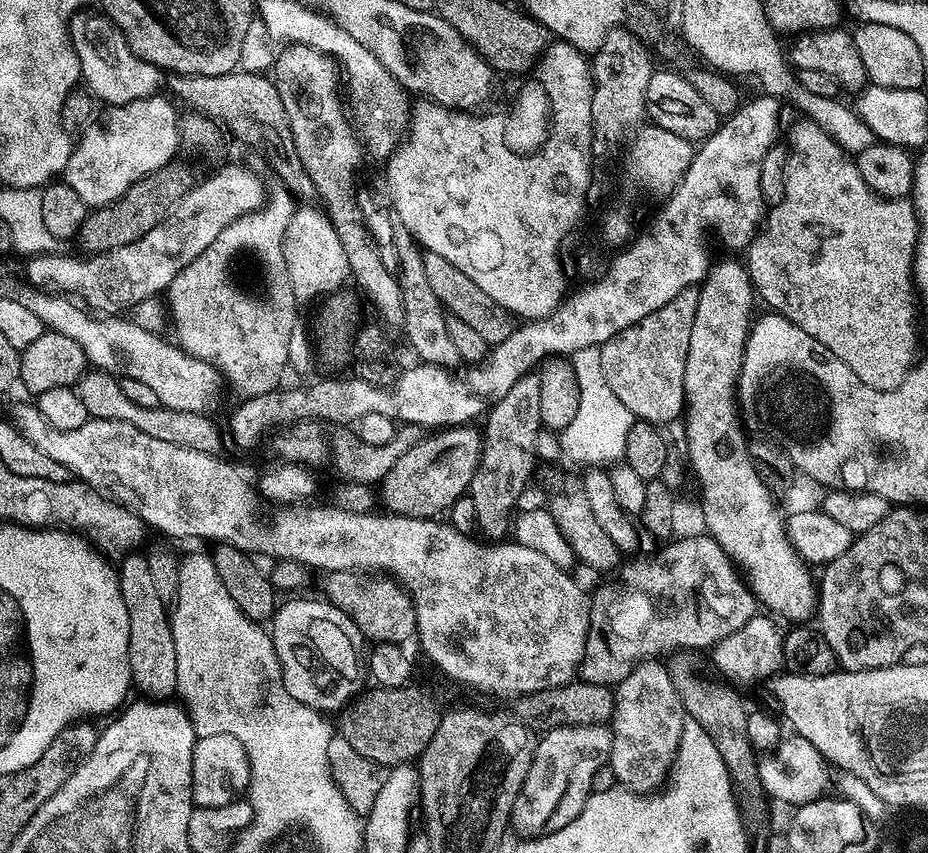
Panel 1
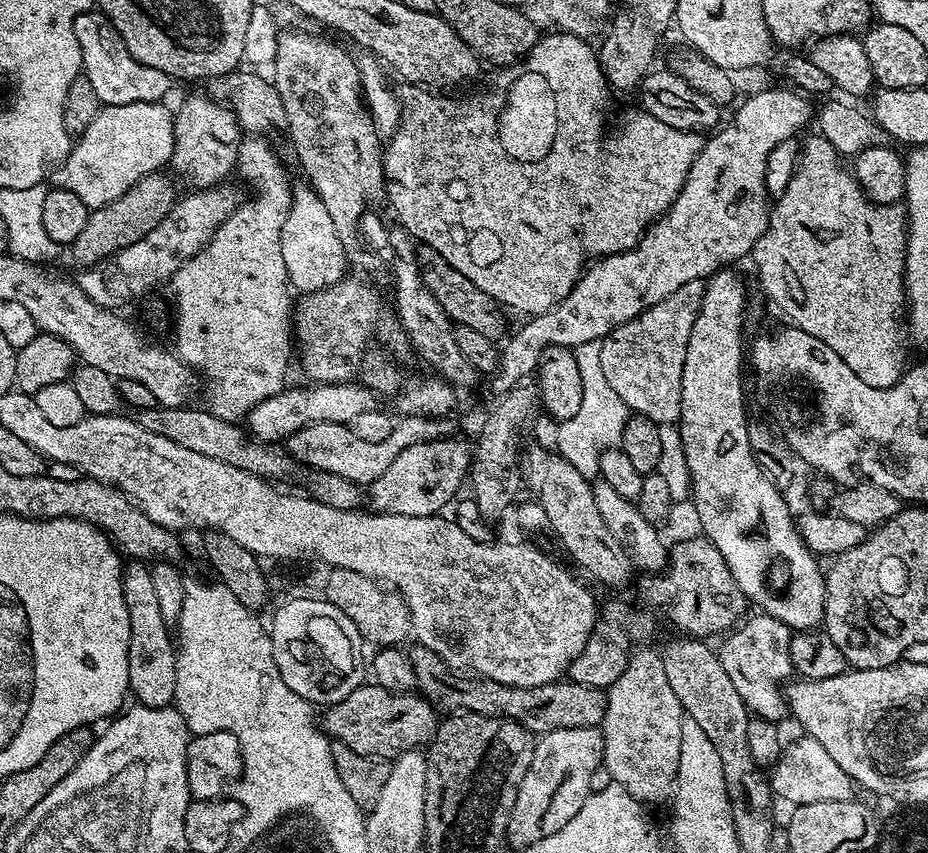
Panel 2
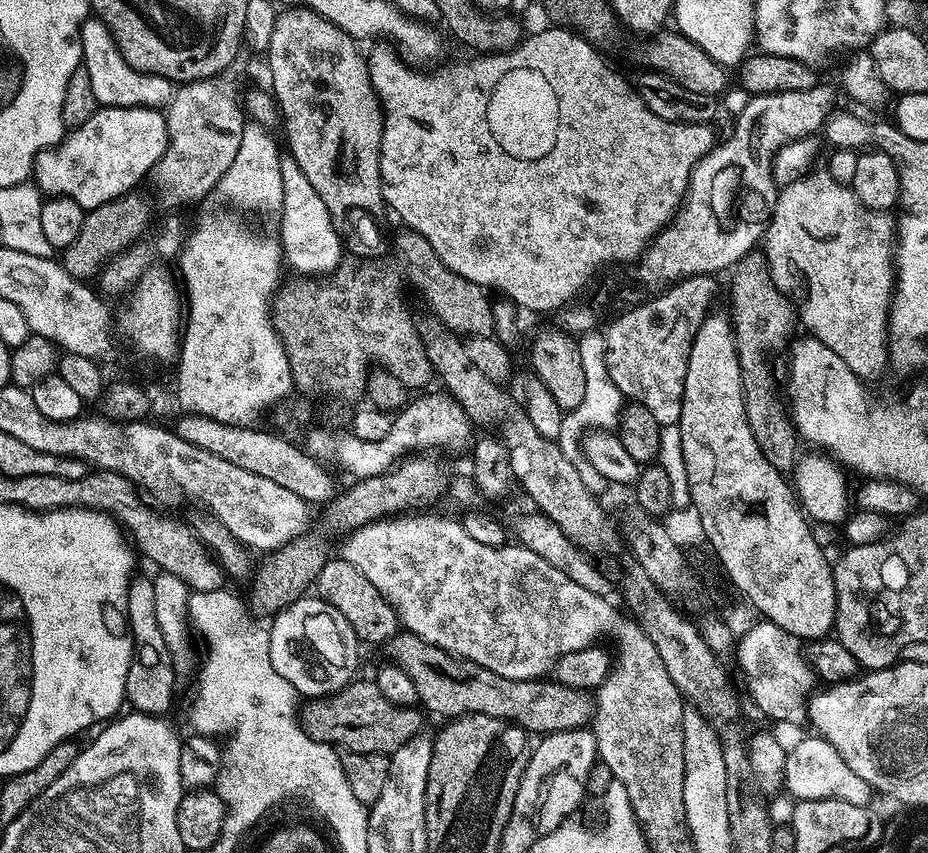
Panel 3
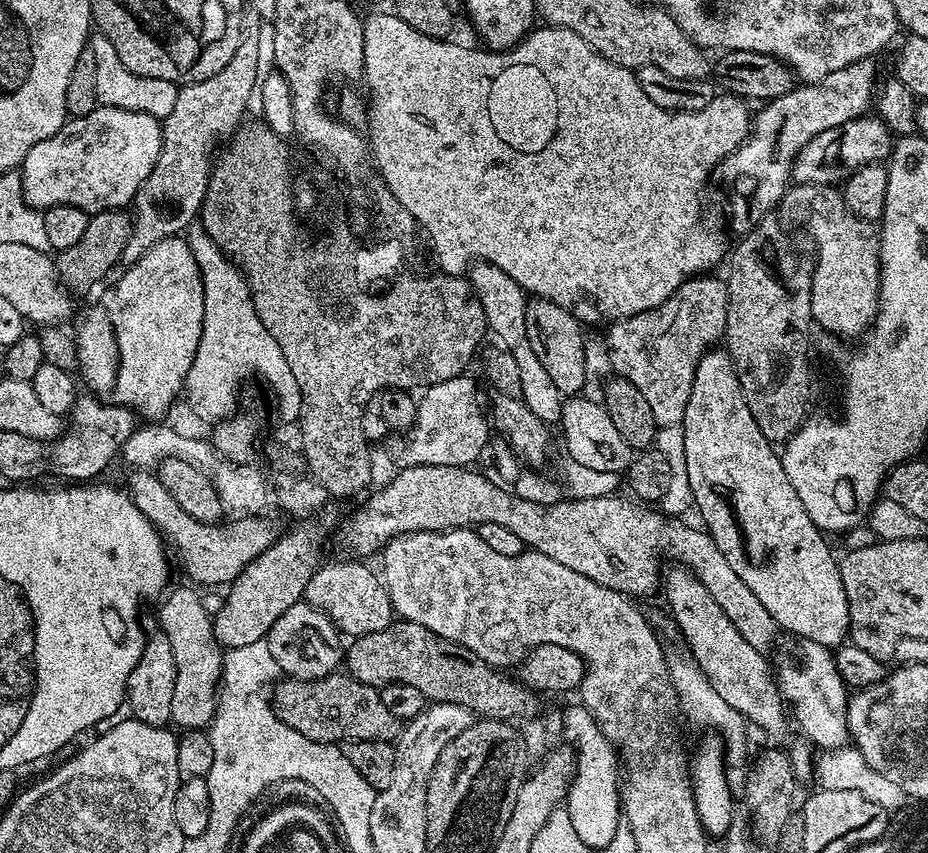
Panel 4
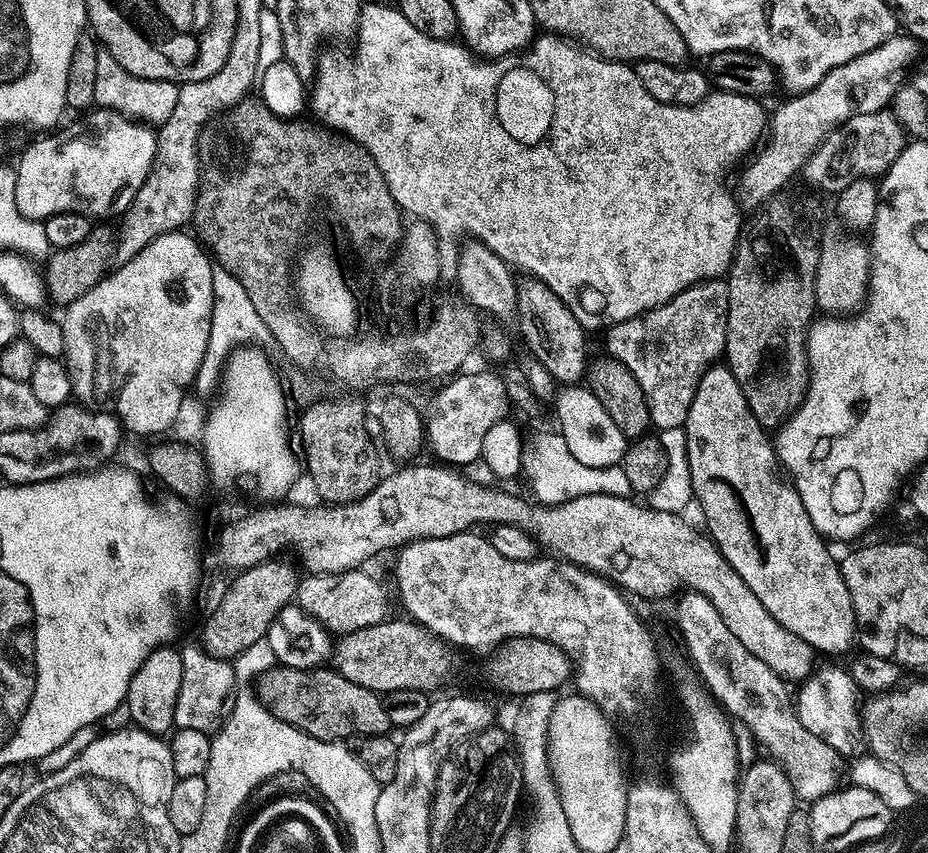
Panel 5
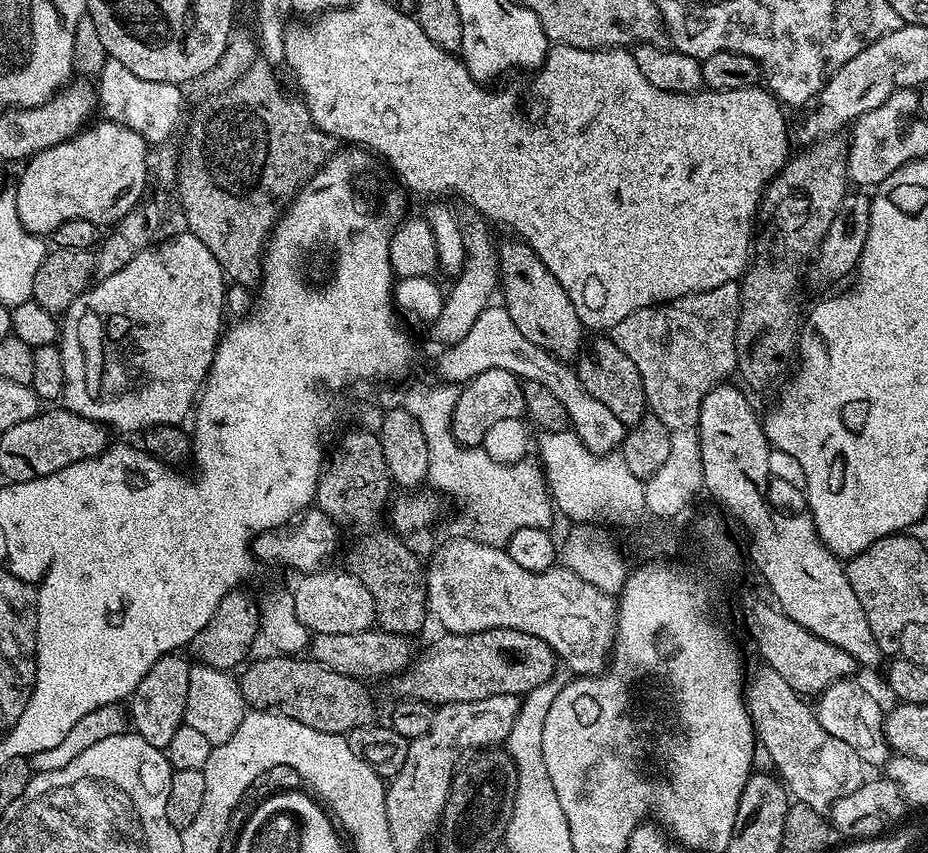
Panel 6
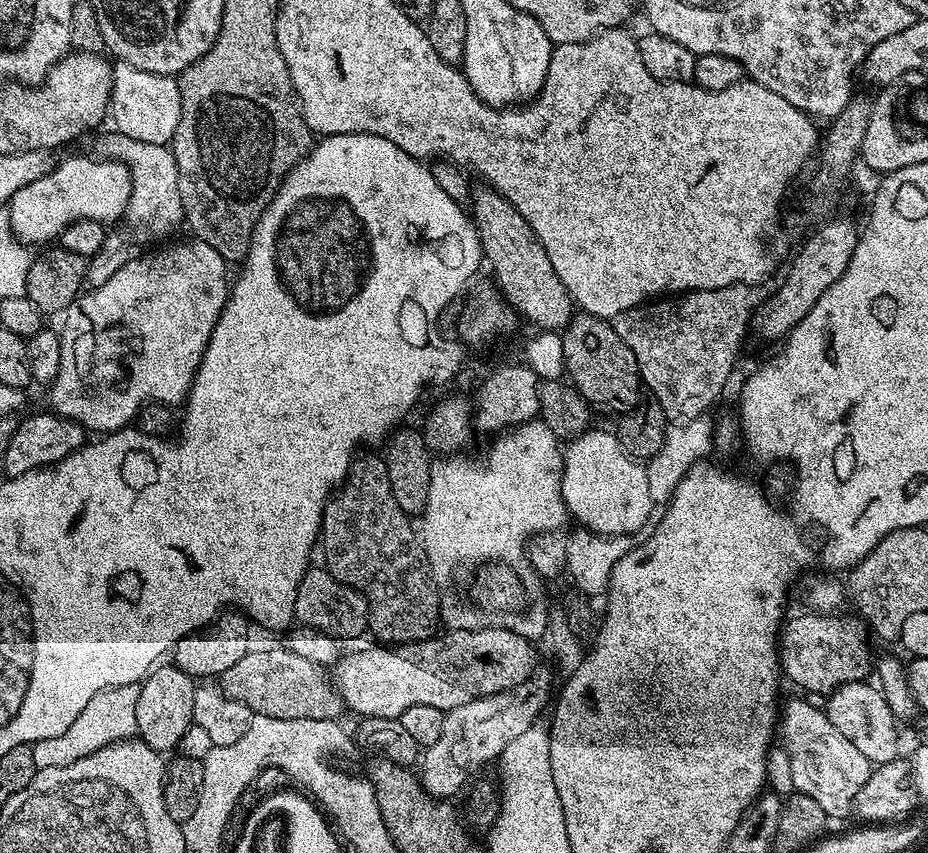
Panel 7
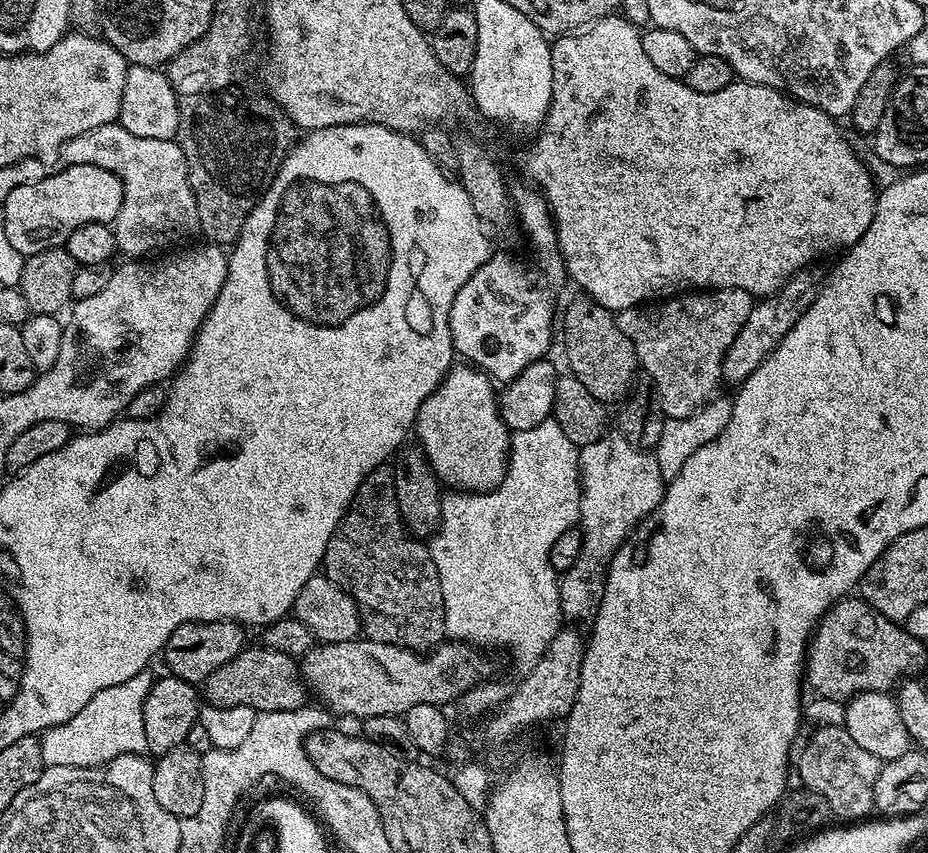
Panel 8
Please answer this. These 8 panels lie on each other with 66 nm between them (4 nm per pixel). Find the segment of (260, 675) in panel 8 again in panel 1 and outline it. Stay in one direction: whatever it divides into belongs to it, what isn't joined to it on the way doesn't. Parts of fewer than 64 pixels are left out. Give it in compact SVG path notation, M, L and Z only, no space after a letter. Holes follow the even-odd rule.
M416 682L403 684L401 688L376 686L373 689L355 705L356 713L342 728L342 735L350 742L350 746L354 746L354 750L358 750L358 754L362 754L362 758L370 758L370 762L385 769L391 770L397 765L415 761L426 750L430 738L434 738L434 730L438 730L440 725L442 708Z

